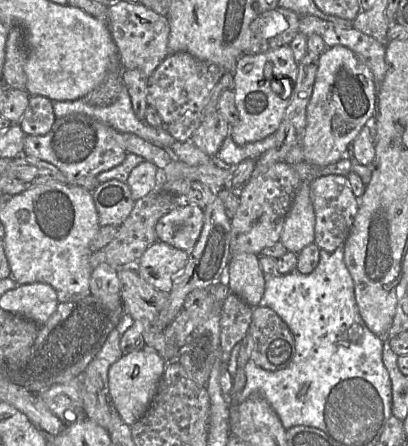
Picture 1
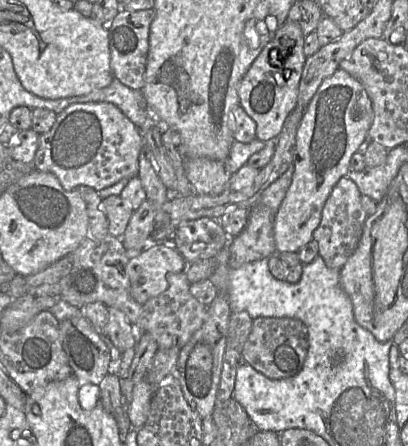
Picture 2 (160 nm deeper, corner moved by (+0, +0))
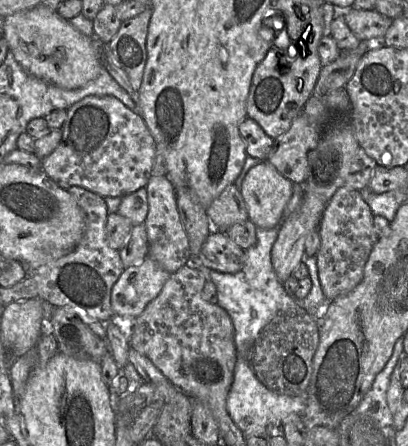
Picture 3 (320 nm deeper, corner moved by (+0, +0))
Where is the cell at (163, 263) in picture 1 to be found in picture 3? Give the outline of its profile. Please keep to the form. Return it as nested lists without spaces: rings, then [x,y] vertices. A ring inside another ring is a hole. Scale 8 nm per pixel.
[[[150,257],[123,270],[112,287],[111,307],[115,315],[130,316],[135,320],[160,293],[170,277]]]

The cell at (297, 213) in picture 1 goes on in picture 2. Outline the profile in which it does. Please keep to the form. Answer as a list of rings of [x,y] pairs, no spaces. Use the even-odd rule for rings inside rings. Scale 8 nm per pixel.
[[[337,69],[319,86],[296,134],[292,183],[274,221],[276,251],[298,252],[313,239],[333,187],[350,171],[350,160],[368,141],[373,122],[372,102],[364,86],[344,69]]]

